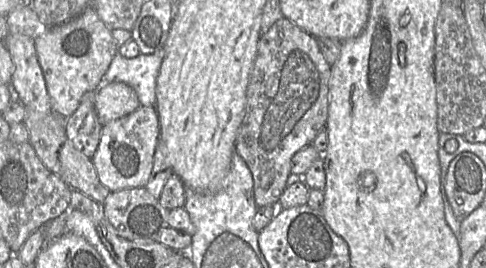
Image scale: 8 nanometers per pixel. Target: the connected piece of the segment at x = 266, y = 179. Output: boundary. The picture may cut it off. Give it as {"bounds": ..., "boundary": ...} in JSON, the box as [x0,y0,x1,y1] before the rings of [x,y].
{"bounds":[235,17,331,207],"boundary":[[[282,17],[277,22],[275,22],[265,34],[261,35],[246,90],[246,106],[244,117],[238,130],[235,144],[235,151],[245,161],[246,165],[251,171],[253,178],[254,198],[258,207],[272,205],[279,200],[284,189],[286,188],[286,181],[291,173],[292,157],[302,148],[312,145],[312,142],[319,131],[323,128],[326,128],[329,105],[330,75],[331,66],[328,64],[324,55],[320,51],[316,38],[296,26],[290,20],[287,20],[287,18]]]}

